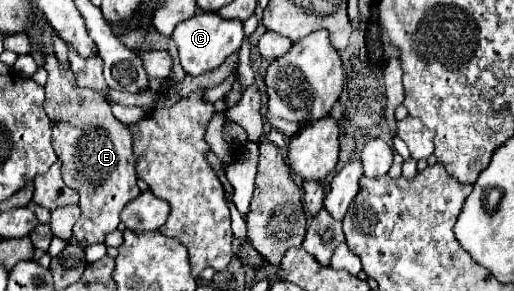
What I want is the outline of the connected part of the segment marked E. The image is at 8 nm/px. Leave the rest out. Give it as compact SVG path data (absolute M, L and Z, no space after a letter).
M52 54L44 56L48 72L44 110L52 120L52 148L62 160L64 182L80 194L82 216L74 224L74 238L82 248L100 244L120 224L122 208L140 194L136 184L136 156L130 130L112 116L98 92L82 90L74 82L68 64L62 64Z

